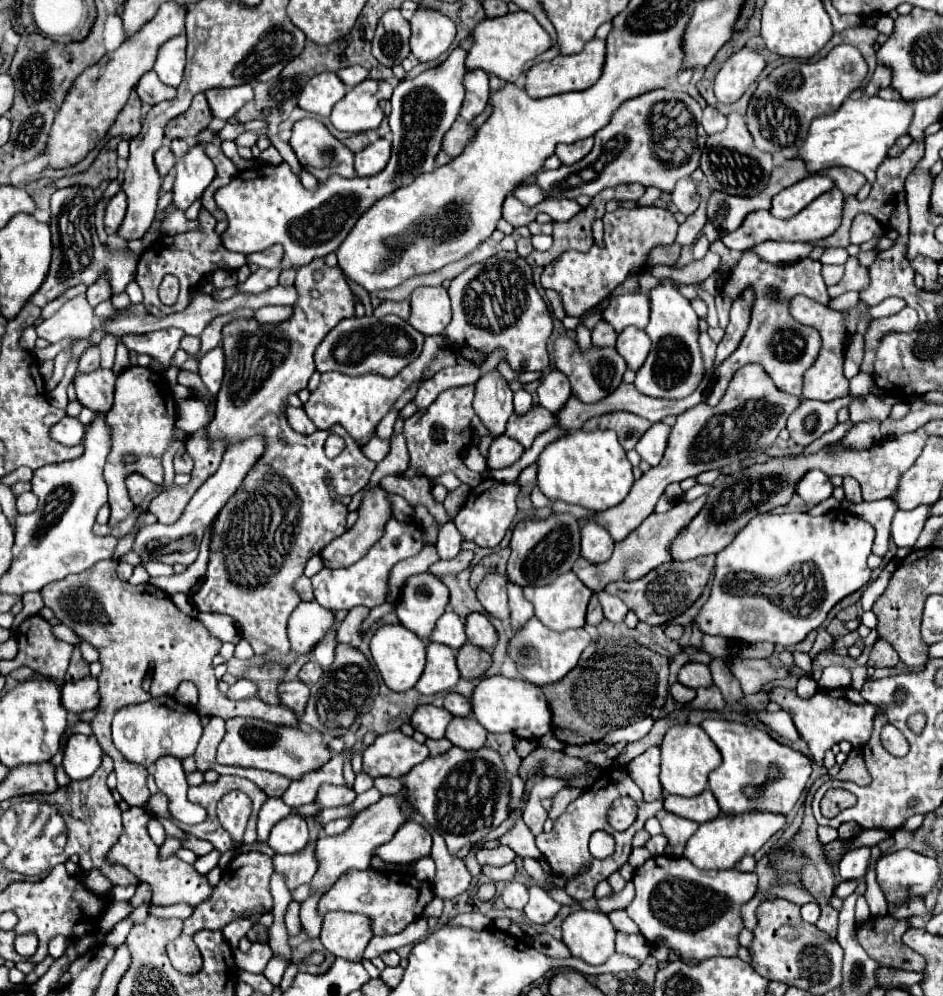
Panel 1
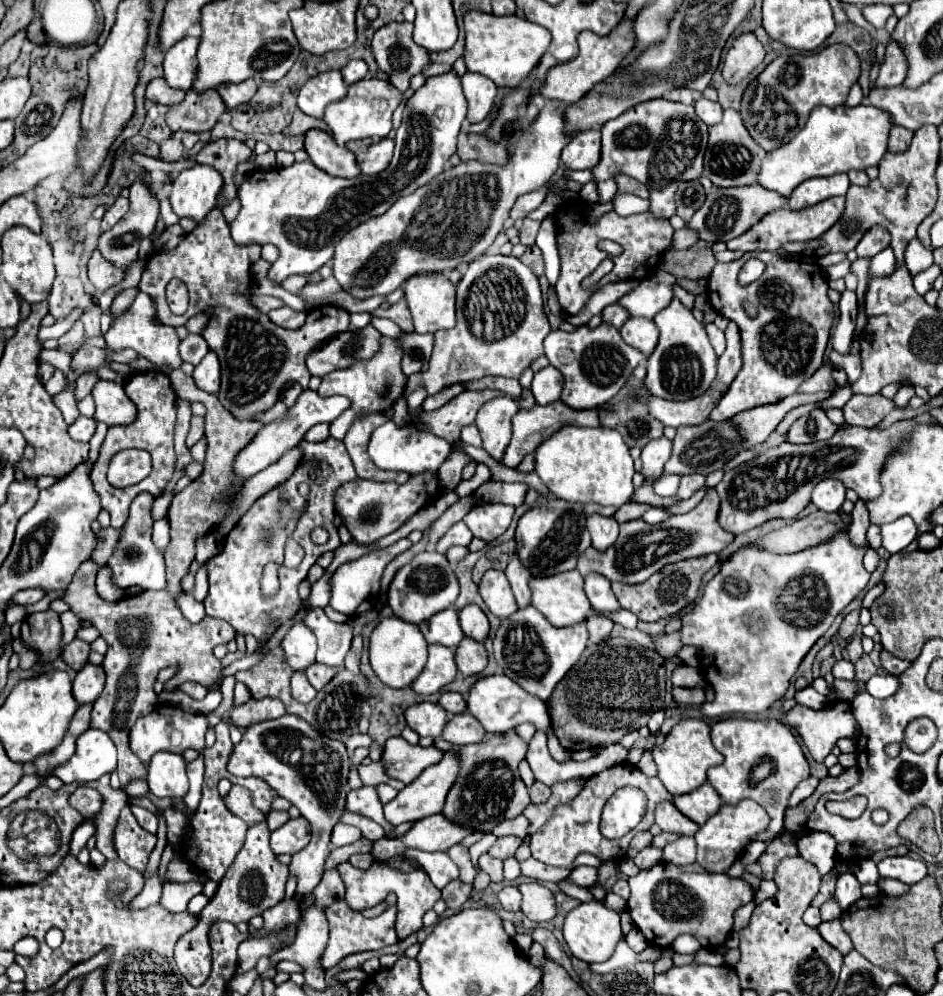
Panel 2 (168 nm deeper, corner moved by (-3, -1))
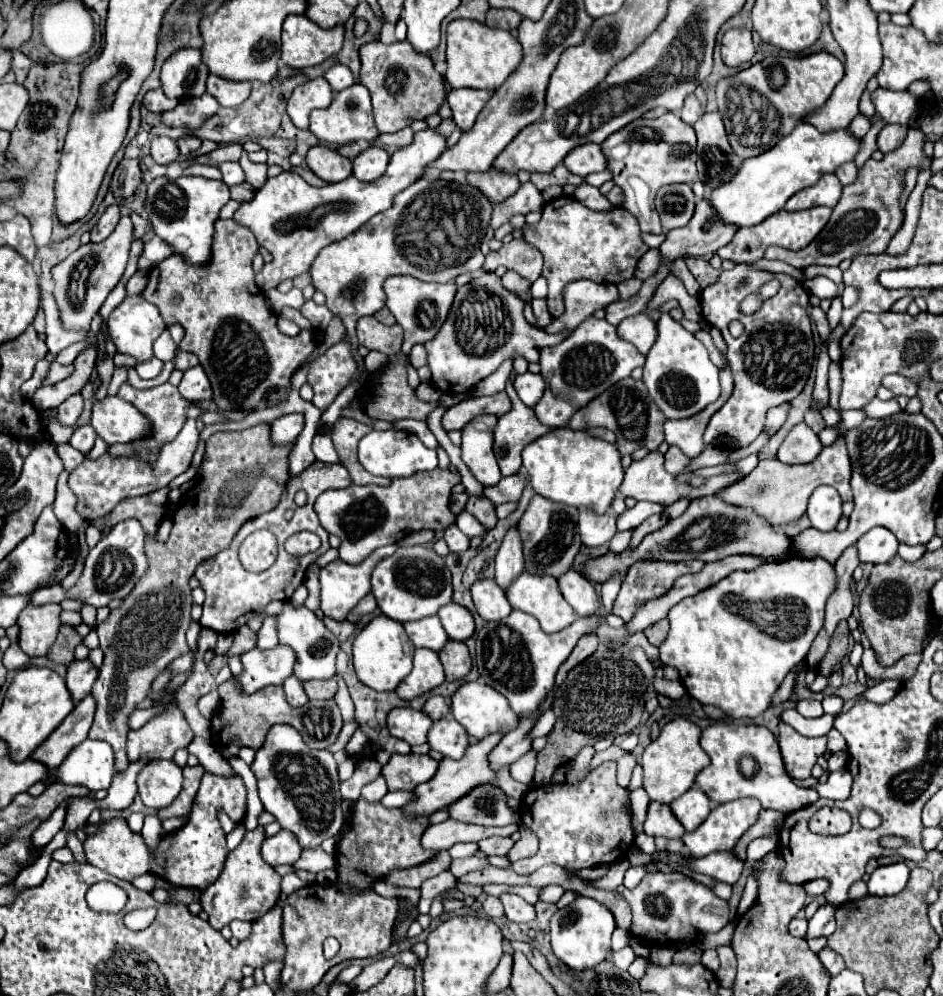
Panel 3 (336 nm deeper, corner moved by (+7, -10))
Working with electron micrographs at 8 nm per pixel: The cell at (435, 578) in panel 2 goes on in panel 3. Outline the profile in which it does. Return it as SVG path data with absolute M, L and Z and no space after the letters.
M399 547L399 551L383 559L373 571L373 595L385 617L391 617L399 623L417 621L429 615L435 615L439 607L451 603L451 573L445 567L445 561L435 555L433 549L425 547Z

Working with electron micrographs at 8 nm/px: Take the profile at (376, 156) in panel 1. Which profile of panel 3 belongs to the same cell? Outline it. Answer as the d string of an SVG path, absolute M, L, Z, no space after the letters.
M371 145L353 159L353 175L359 181L375 181L385 173L387 163L389 163L387 151L383 147Z

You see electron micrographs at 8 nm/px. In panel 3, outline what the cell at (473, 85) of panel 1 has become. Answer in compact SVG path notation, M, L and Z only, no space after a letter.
M453 89L447 99L449 99L457 127L461 131L469 131L479 115L479 111L491 99L491 93L483 91L483 89Z

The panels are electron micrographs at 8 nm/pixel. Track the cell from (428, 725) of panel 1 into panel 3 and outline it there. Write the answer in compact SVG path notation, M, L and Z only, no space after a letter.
M397 707L389 713L389 731L393 737L407 741L409 745L427 743L427 733L433 721L423 711L415 711L411 707Z

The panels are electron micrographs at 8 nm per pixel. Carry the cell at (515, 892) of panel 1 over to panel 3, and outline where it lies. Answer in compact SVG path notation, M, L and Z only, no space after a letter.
M487 897L487 899L483 901L483 911L485 911L491 919L495 919L495 917L503 917L503 915L505 915L505 911L503 911L503 903L499 901L499 897Z

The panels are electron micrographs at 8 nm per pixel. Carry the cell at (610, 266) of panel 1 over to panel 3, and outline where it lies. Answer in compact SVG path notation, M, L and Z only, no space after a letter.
M565 195L545 203L541 221L535 227L523 227L523 239L535 245L545 259L543 275L549 281L547 307L553 317L561 317L565 313L563 291L569 283L591 279L595 283L617 285L635 275L637 261L649 251L641 239L639 223L635 223L635 217L623 207L609 213L593 213L577 199L567 199Z

